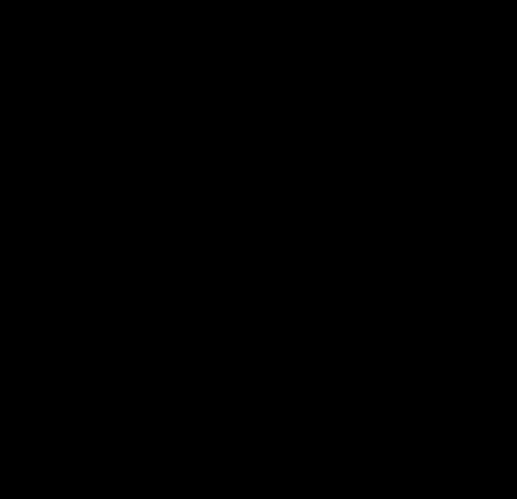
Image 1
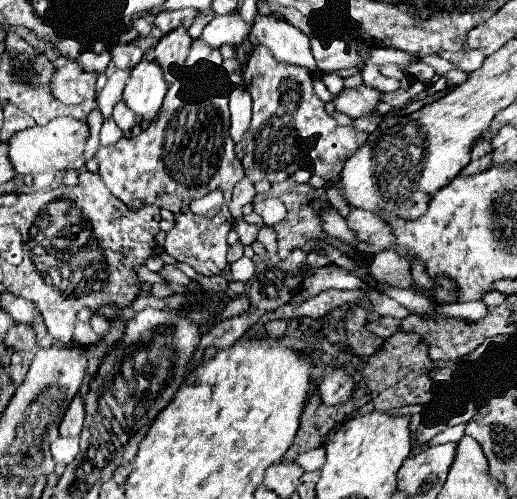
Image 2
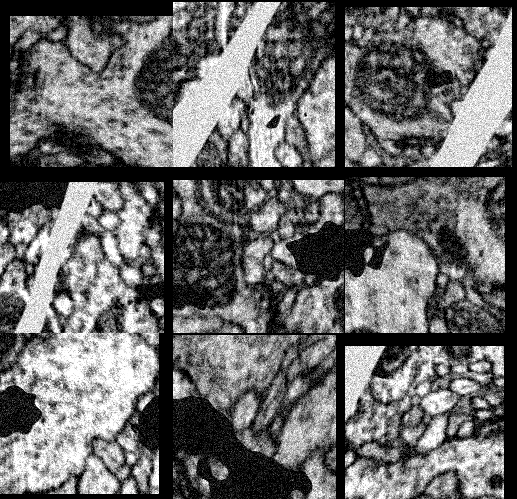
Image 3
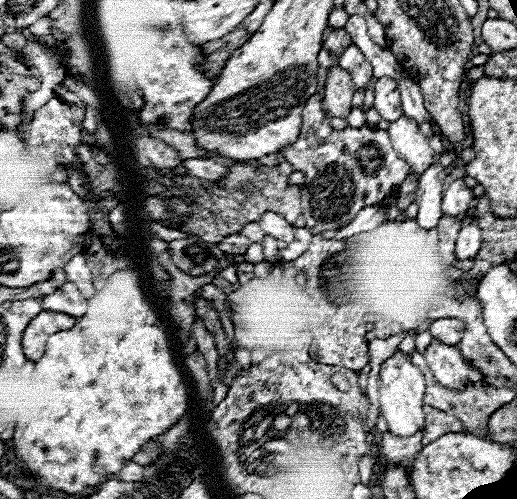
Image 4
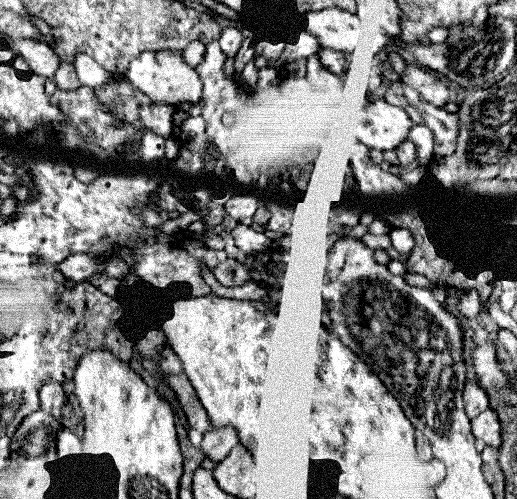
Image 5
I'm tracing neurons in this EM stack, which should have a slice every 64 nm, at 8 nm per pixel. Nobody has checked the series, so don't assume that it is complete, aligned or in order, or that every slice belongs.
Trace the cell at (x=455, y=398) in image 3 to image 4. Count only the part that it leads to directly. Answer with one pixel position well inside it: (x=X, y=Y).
(x=254, y=255)

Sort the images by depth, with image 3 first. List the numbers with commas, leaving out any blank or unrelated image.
3, 5, 2, 4

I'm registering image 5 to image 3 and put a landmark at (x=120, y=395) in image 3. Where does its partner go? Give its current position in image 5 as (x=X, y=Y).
(x=199, y=363)

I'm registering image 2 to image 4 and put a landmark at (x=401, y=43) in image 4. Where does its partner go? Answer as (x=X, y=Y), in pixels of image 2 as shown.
(x=379, y=33)

